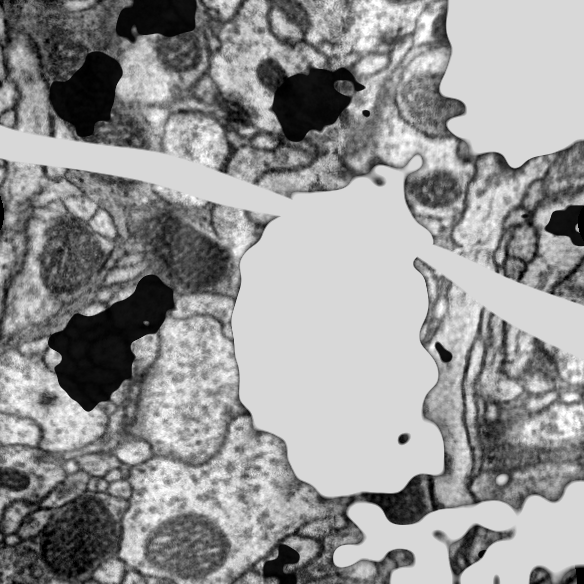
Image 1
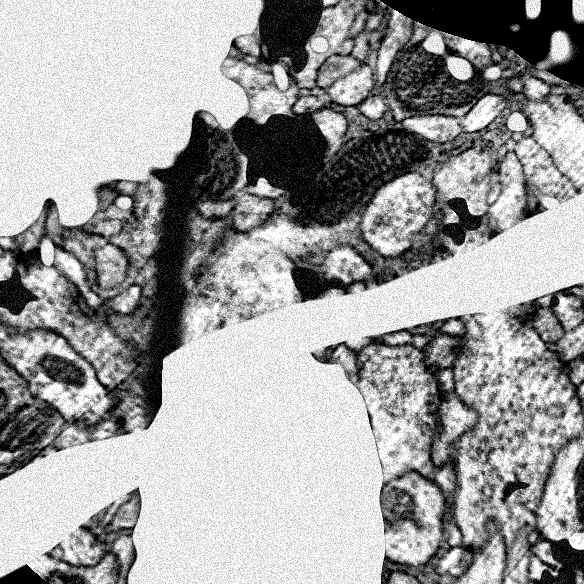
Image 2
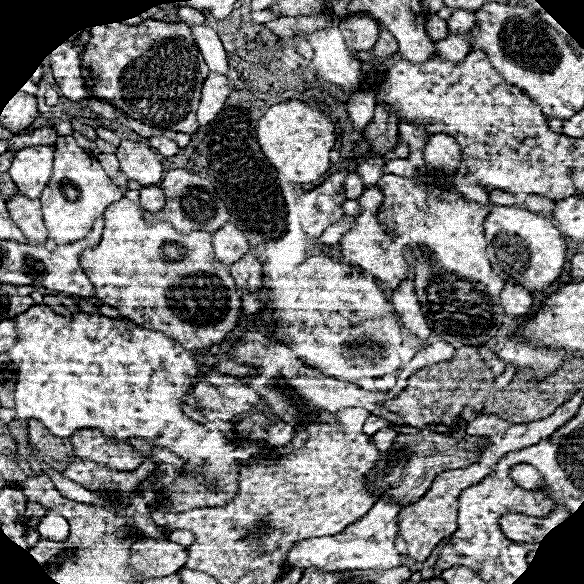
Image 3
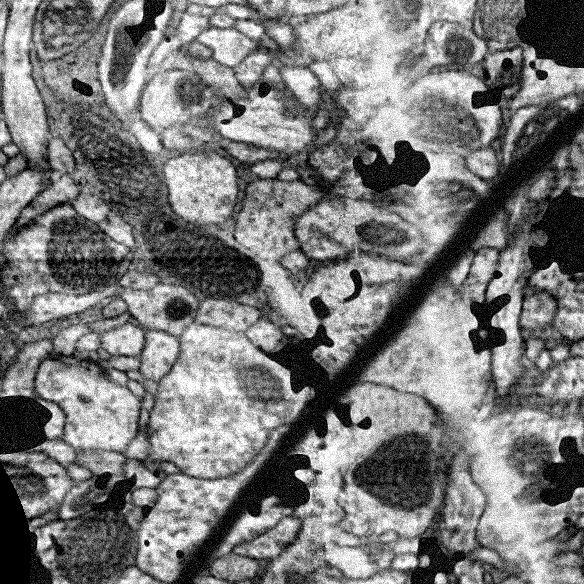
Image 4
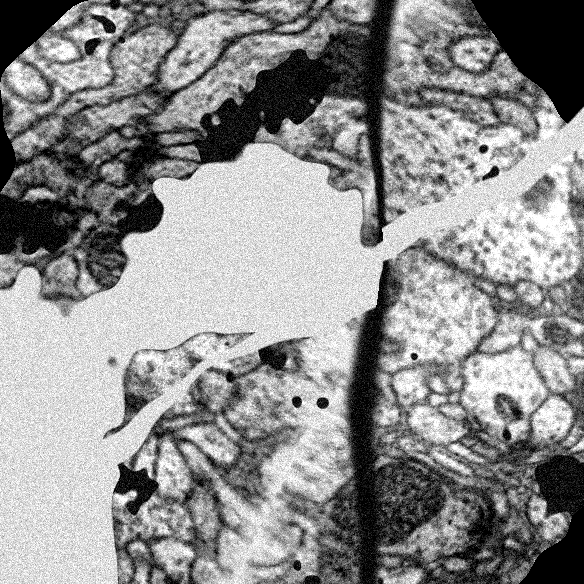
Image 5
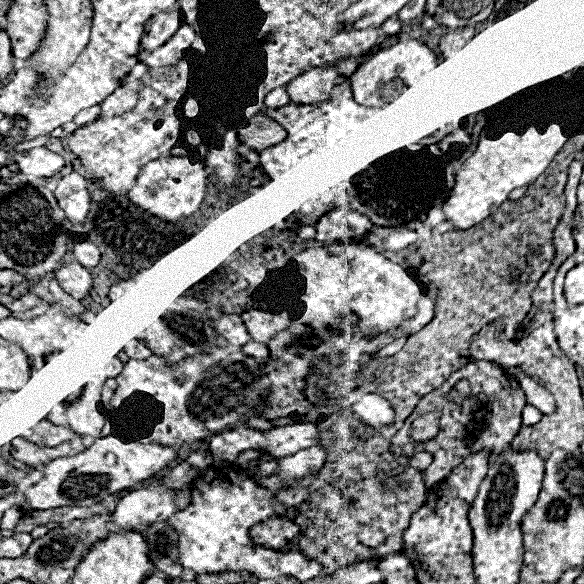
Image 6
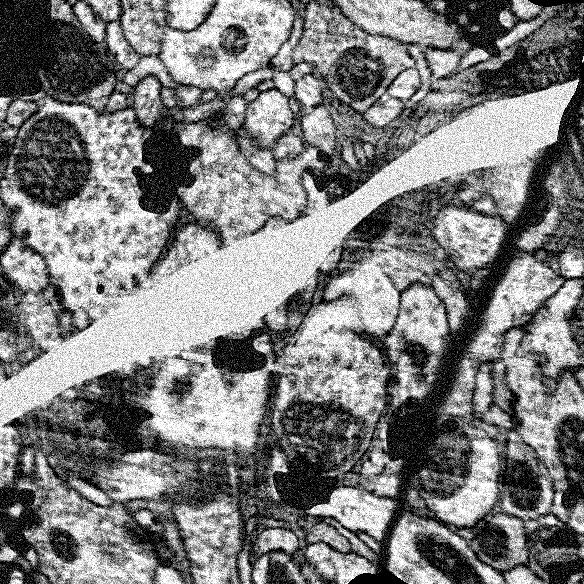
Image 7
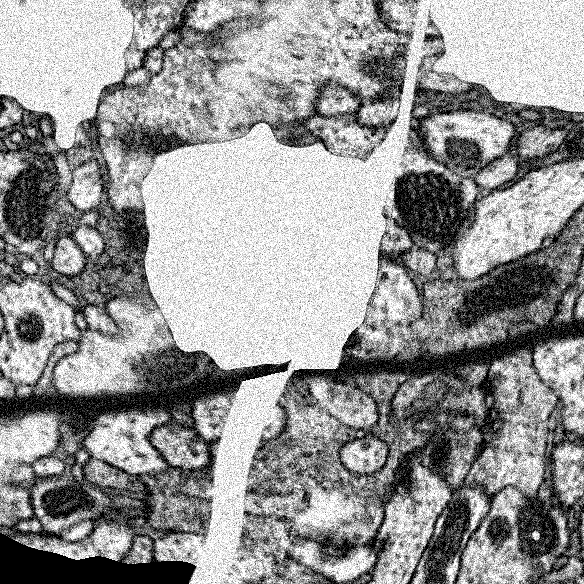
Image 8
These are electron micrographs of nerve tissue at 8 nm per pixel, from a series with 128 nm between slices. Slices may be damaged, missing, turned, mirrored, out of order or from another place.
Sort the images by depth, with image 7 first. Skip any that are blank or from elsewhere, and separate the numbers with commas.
7, 1, 4, 5, 3, 2, 6, 8

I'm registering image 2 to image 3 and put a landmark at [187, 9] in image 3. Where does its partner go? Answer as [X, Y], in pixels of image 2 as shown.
[510, 88]

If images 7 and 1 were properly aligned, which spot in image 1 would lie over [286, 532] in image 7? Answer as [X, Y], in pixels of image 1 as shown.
[493, 350]

